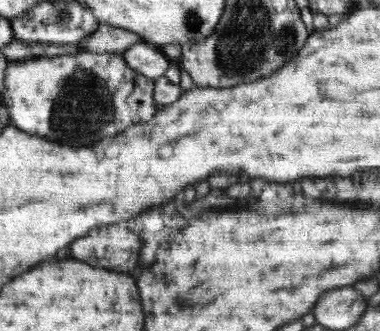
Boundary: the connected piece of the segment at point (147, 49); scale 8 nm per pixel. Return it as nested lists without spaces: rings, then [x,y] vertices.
[[[143,40],[127,48],[122,56],[132,70],[150,79],[165,76],[170,66],[170,61],[161,49]]]

